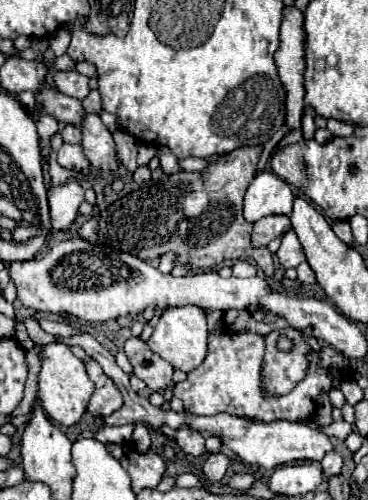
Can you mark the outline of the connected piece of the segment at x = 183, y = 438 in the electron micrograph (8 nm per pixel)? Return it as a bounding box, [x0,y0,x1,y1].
[176,427,206,457]

